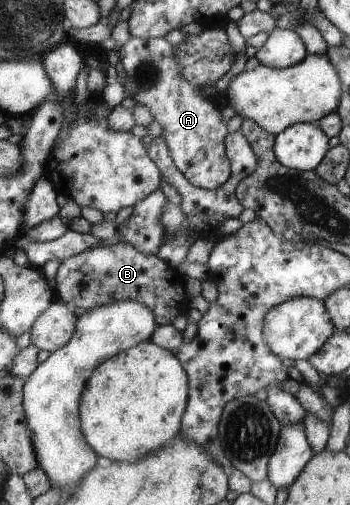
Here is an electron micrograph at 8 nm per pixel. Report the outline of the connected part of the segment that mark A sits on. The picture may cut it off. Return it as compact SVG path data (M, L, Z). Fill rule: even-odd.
M132 37L119 49L121 65L125 69L126 79L124 83L125 96L132 96L137 104L144 104L164 129L162 136L166 138L175 165L182 173L199 188L214 189L226 183L231 172L231 158L227 156L225 144L228 133L227 122L222 119L222 109L218 109L215 98L202 97L200 90L191 81L188 81L182 73L179 63L175 59L175 47L165 38Z

